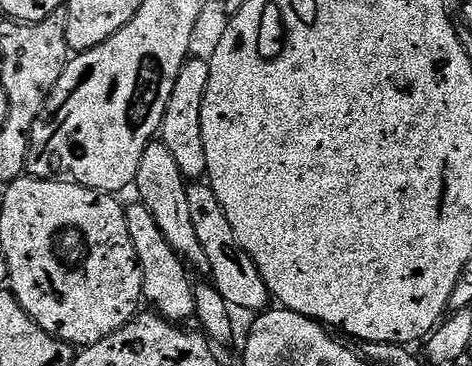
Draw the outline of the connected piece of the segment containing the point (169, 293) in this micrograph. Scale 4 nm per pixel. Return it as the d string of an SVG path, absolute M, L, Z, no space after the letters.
M132 202L125 208L125 226L129 226L129 238L133 238L133 250L137 254L137 262L141 270L143 298L164 320L187 322L195 315L195 284L191 280L192 273L188 265L176 254L173 246L165 242L165 234L161 234L157 221L144 204Z

